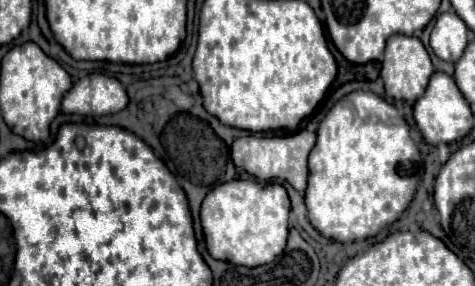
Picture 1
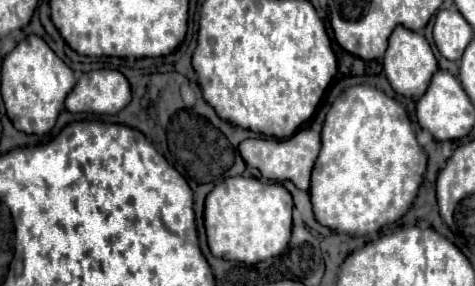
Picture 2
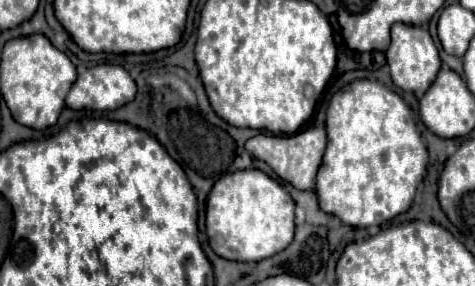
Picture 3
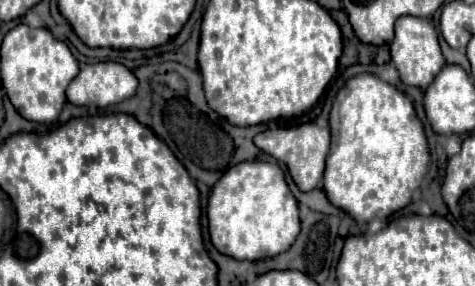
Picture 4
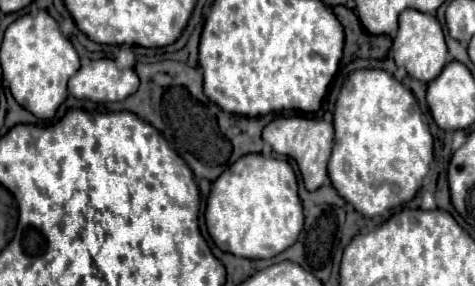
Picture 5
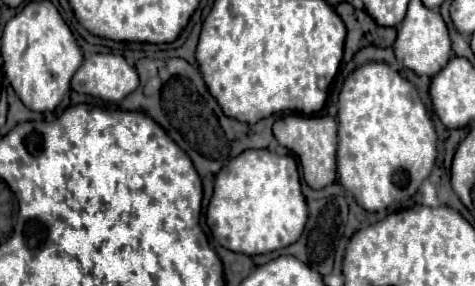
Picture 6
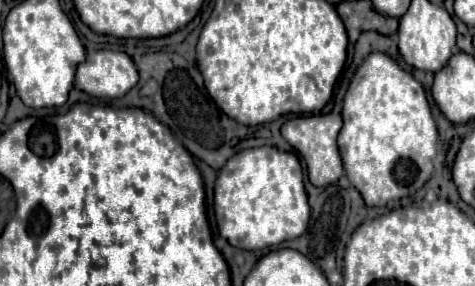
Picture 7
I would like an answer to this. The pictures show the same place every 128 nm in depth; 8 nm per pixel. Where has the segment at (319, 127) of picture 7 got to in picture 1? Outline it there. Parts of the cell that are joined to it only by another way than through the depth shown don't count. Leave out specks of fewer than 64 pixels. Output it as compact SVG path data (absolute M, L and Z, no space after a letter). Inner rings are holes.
M300 130L288 136L244 136L232 142L230 146L230 158L236 168L246 170L248 174L256 176L258 180L272 180L280 178L292 184L298 192L306 190L306 178L308 178L308 154L316 144L316 134L308 130Z

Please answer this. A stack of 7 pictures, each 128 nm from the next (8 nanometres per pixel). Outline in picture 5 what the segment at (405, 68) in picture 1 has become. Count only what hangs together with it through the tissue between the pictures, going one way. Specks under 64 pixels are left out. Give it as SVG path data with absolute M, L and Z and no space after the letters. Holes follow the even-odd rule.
M404 10L398 18L398 24L400 24L400 28L398 28L398 34L392 44L394 62L396 62L396 66L406 68L410 78L428 84L430 80L434 80L442 72L442 68L448 60L444 32L442 32L436 16L422 14L418 10Z

